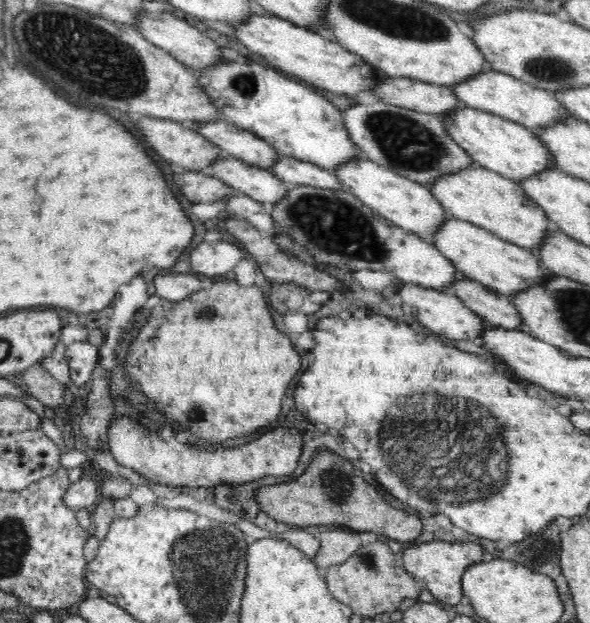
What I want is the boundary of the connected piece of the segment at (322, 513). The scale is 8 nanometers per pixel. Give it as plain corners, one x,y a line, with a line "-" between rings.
321,453
299,479
275,487
263,487
254,497
273,519
296,529
309,525
347,525
354,531
372,531
402,544
413,543
423,533
419,515
392,507
387,495
367,484
347,459
333,453

